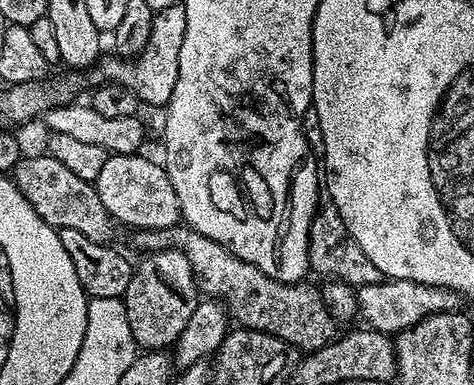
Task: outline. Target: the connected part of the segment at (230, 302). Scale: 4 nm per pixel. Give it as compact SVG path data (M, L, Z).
M178 223L172 229L142 229L136 234L137 245L146 254L160 249L176 249L191 263L193 282L206 298L216 299L225 306L230 318L242 329L269 333L292 348L303 347L304 352L313 352L337 335L337 323L327 311L320 290L306 282L284 284L271 279L254 264L239 259L227 247L199 235L199 231Z

